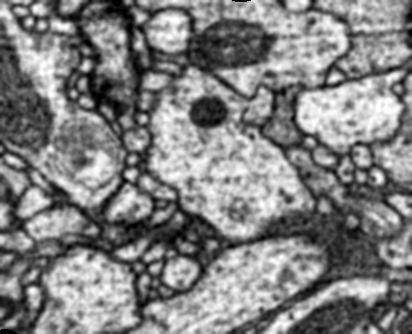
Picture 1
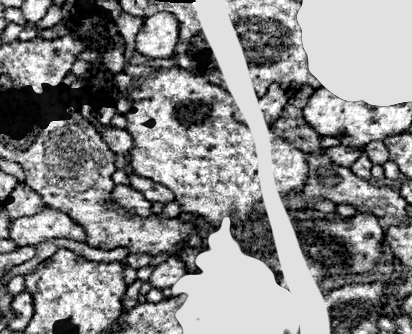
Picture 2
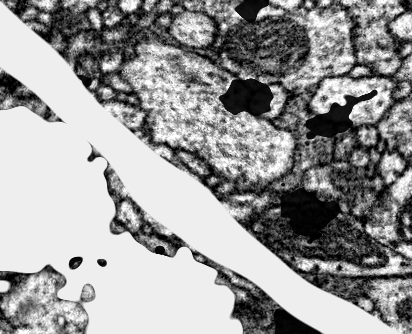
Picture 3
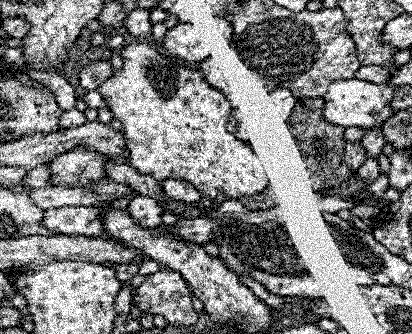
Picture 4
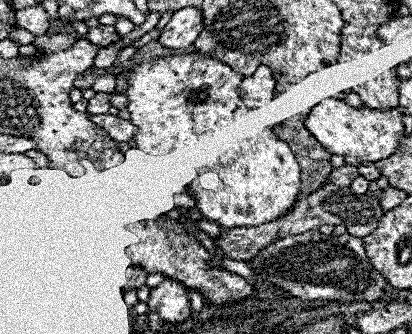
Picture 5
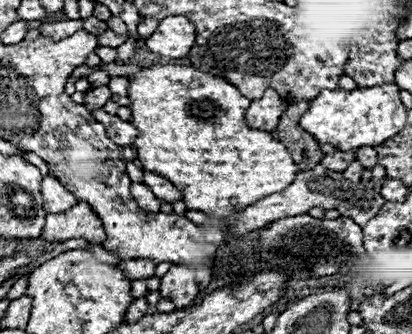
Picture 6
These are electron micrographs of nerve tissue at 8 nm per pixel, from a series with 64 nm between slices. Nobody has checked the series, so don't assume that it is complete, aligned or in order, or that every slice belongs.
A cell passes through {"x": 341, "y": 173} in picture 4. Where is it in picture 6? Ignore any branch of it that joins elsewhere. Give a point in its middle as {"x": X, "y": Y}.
{"x": 306, "y": 151}

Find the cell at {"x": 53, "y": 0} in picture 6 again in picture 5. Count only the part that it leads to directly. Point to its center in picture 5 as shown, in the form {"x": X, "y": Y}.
{"x": 50, "y": 4}

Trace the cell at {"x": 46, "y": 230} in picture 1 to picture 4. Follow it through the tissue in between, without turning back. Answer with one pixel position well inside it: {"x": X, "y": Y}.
{"x": 83, "y": 220}

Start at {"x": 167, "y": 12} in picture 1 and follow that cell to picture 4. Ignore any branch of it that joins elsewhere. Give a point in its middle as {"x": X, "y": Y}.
{"x": 191, "y": 42}

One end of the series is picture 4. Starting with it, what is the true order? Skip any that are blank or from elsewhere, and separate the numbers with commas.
4, 3, 5, 6, 2, 1

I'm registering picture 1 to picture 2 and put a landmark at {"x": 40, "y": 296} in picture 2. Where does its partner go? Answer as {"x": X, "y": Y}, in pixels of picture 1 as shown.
{"x": 47, "y": 294}

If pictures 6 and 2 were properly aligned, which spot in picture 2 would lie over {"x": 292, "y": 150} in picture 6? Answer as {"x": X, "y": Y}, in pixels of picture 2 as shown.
{"x": 297, "y": 144}

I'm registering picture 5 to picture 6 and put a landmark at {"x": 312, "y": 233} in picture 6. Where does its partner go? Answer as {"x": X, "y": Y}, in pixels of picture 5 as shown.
{"x": 318, "y": 252}

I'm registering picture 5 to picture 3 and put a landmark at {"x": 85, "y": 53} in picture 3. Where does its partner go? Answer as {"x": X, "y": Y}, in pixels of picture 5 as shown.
{"x": 78, "y": 71}

